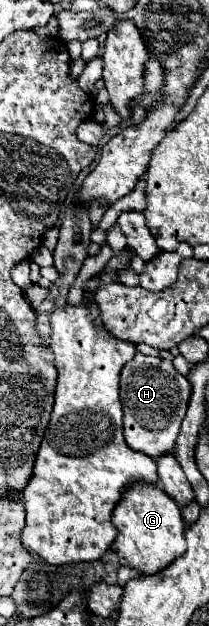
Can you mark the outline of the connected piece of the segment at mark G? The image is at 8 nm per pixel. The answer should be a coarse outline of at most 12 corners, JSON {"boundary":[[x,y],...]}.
{"boundary":[[132,482],[114,508],[120,564],[156,574],[186,552],[180,506]]}

